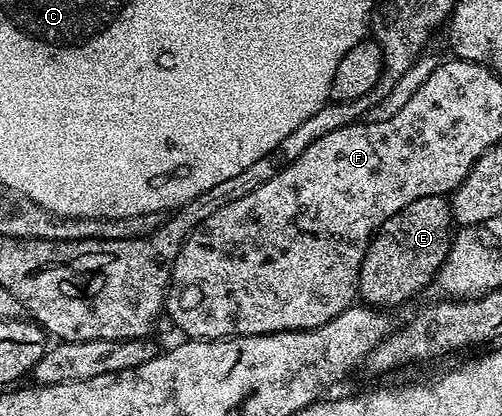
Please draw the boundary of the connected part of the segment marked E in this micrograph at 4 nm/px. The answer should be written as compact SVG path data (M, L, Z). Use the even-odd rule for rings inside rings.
M441 195L412 201L400 213L388 217L370 240L358 274L358 295L363 304L375 309L398 307L418 295L438 278L438 270L450 252L452 242L450 204Z

